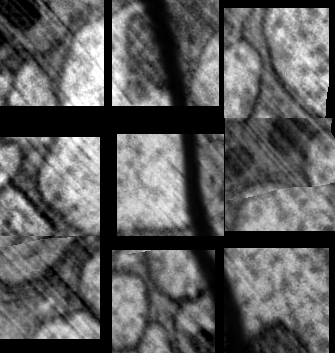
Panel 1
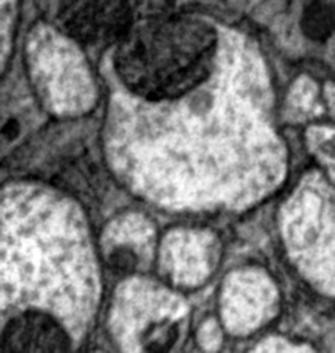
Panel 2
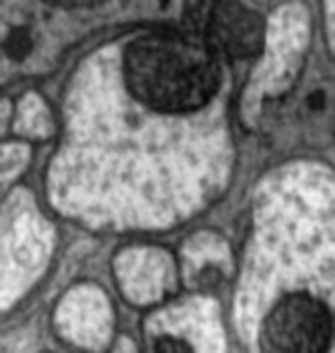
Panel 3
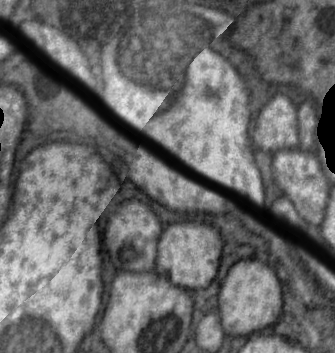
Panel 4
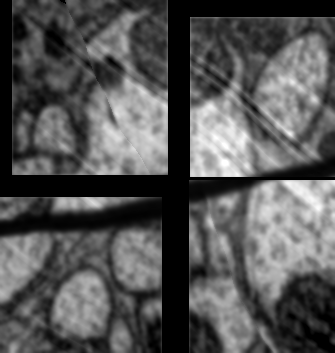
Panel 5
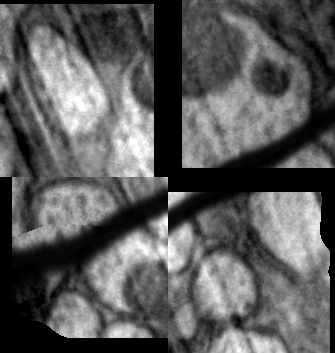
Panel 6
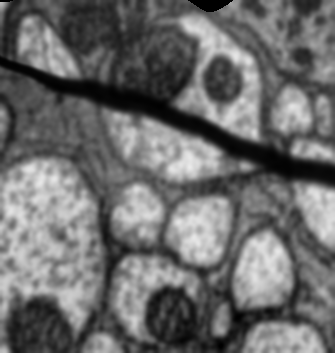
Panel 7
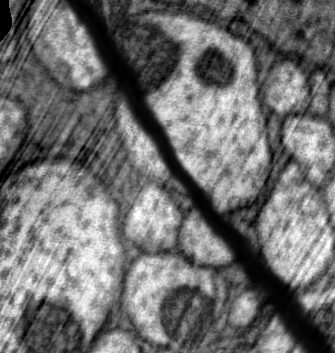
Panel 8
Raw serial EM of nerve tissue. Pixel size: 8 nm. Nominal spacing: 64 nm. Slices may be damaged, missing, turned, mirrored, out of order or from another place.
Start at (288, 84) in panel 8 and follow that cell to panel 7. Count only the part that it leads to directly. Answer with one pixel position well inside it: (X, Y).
(291, 112)

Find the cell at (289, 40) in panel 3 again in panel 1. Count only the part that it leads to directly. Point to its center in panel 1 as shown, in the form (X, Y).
(231, 84)

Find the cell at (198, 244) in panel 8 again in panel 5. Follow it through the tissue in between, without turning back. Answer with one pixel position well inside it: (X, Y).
(142, 258)

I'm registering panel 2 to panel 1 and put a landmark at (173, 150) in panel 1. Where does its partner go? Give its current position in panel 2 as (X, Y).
(170, 134)

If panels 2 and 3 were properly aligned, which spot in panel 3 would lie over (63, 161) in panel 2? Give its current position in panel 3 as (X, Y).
(270, 142)

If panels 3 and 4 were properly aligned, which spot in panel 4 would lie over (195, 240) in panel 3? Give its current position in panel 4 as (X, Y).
(144, 215)

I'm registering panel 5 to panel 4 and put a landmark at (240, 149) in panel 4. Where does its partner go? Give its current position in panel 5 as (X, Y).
(91, 162)

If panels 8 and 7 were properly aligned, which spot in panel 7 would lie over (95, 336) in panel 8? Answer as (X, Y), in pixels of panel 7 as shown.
(81, 335)

